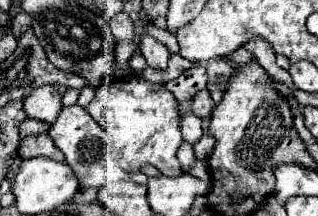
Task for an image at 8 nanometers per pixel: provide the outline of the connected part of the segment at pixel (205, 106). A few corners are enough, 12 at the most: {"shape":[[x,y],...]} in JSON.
{"shape":[[207,89],[197,91],[191,99],[193,113],[207,117],[215,103]]}

